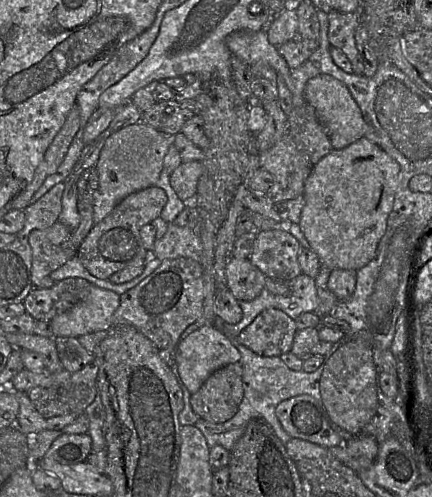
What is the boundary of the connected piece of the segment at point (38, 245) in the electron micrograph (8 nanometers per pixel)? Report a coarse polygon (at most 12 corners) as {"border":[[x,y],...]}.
{"border":[[58,221],[29,235],[33,288],[76,256]]}

